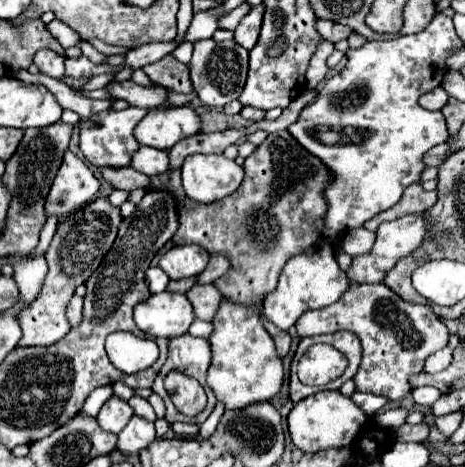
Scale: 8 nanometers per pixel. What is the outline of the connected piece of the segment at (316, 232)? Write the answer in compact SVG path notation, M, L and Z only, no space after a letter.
M287 130L269 134L267 140L245 158L243 170L245 180L239 192L215 204L175 198L179 228L173 244L199 244L213 256L225 254L231 266L215 286L231 302L241 304L243 300L243 304L261 308L265 296L275 290L285 262L307 250L321 236L327 210L323 186L331 176L329 170L323 168L323 162L309 154Z

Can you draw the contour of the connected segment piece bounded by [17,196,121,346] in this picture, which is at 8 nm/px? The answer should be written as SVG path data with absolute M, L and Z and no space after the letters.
M97 198L93 204L81 208L79 212L73 212L67 220L59 222L57 234L53 236L53 242L49 246L49 252L45 256L49 264L49 272L45 276L45 282L41 286L39 296L19 312L17 320L23 330L23 336L19 340L19 346L49 346L61 340L71 324L65 316L65 308L79 284L85 284L87 278L95 272L95 268L101 264L103 256L111 248L113 240L117 238L117 228L121 222L119 208L111 206L107 198Z

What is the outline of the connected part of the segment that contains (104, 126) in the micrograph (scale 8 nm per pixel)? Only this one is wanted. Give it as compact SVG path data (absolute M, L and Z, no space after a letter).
M129 106L127 110L121 110L121 112L109 108L91 116L89 120L79 120L79 148L87 158L87 162L97 168L129 166L133 154L139 150L139 142L135 140L133 130L147 112L149 112L147 108L135 108L135 106Z

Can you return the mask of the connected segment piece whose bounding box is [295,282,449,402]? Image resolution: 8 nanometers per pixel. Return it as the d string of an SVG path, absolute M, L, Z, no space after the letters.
M351 284L349 290L331 306L319 310L307 310L295 322L297 334L317 336L337 330L349 330L359 336L363 346L363 360L355 374L355 386L359 392L371 392L387 396L397 402L411 392L409 374L419 374L427 356L445 348L449 342L447 326L433 314L429 306L409 304L401 300L393 290L381 284Z

